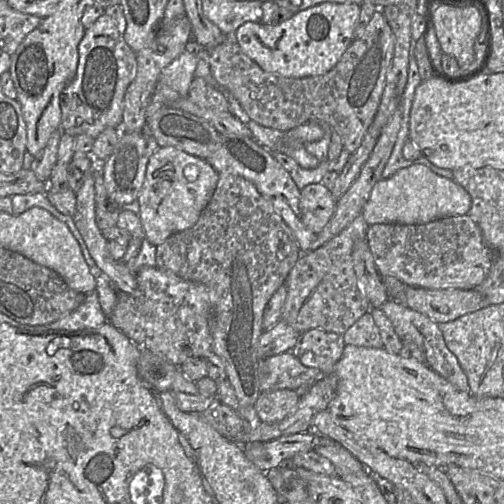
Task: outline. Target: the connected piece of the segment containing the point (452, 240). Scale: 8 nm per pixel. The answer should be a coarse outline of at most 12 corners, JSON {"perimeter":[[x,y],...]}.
{"perimeter":[[469,215],[371,225],[380,275],[474,289],[494,260]]}

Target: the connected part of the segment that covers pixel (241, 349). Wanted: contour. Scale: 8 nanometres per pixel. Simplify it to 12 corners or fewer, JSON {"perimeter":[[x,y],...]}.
{"perimeter":[[228,173],[156,267],[207,288],[212,351],[260,394],[264,309],[301,250]]}

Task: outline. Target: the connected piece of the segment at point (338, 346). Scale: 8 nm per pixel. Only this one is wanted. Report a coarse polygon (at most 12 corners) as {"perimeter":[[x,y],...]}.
{"perimeter":[[312,328],[290,352],[304,366],[333,373],[343,335]]}

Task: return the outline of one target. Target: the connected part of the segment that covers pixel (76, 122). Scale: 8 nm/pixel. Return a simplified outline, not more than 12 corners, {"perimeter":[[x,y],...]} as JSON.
{"perimeter":[[121,4],[78,46],[60,96],[62,132],[121,128],[137,73]]}

